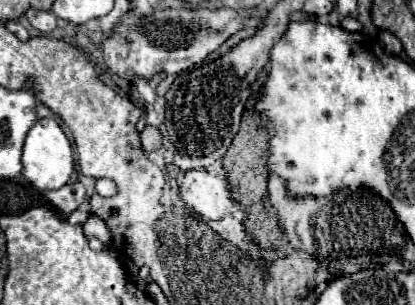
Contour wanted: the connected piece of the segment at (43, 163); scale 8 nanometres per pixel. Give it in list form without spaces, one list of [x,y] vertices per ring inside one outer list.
[[[41,118],[35,122],[35,126],[29,130],[23,146],[23,176],[29,184],[45,190],[57,190],[65,186],[73,174],[73,152],[67,136],[63,134],[61,126],[53,118]]]

